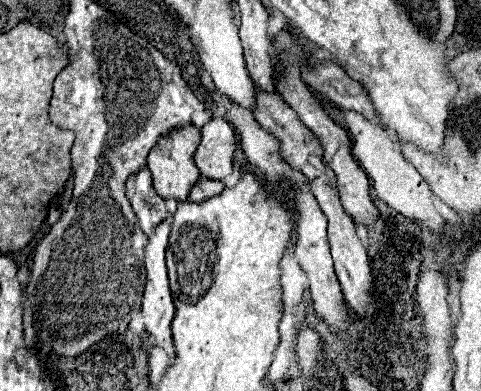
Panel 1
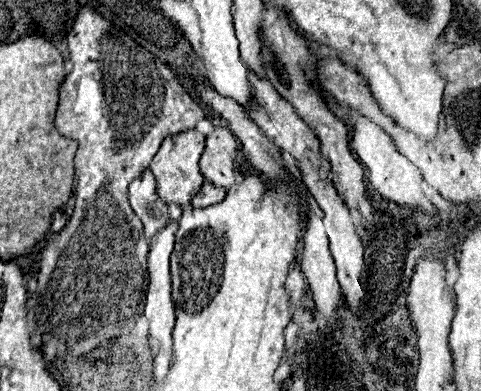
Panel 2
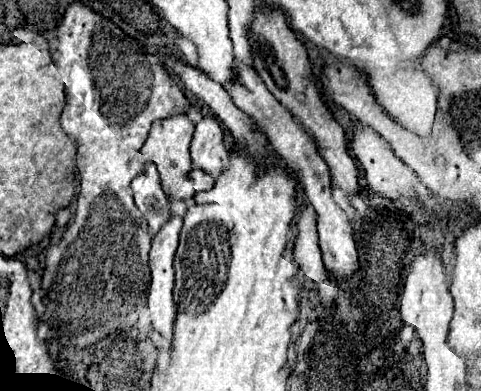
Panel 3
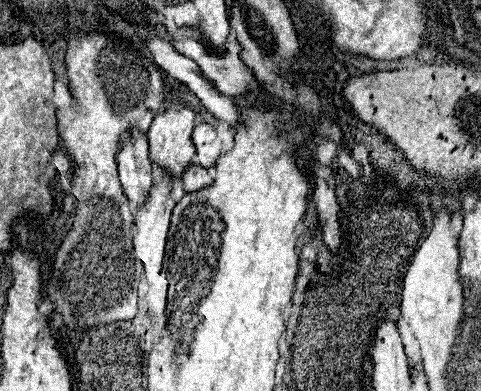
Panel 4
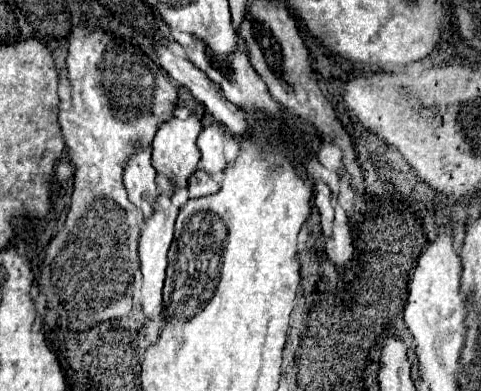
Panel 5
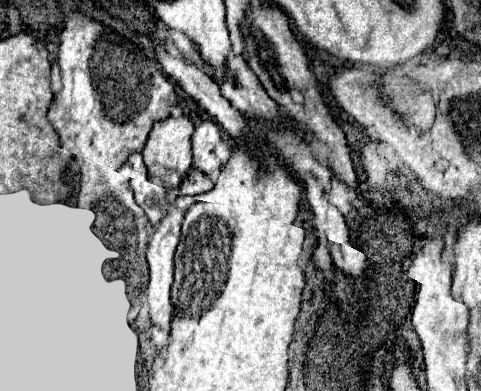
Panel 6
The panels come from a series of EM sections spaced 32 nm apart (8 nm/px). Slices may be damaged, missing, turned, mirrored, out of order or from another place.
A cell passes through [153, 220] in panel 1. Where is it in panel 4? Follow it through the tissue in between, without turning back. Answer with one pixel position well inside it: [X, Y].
[135, 169]

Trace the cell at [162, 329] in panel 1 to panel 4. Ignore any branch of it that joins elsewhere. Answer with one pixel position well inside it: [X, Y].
[152, 222]

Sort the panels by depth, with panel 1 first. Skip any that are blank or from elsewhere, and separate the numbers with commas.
1, 2, 3, 6, 5, 4

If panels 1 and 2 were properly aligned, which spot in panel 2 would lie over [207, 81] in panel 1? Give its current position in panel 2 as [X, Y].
[211, 88]

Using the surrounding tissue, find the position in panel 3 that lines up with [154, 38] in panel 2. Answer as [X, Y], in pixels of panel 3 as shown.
[143, 26]

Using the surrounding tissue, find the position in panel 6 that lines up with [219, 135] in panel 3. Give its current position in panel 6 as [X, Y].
[219, 137]

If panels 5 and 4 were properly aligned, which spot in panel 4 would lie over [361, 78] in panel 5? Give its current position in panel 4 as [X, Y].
[356, 72]

